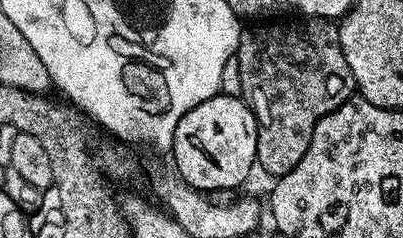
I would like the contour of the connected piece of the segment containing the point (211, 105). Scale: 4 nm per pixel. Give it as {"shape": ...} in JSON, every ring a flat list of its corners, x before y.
{"shape":[[215,95,181,117,169,151,175,154,174,170,179,178,196,191,242,188,257,153,255,114,240,96]]}

